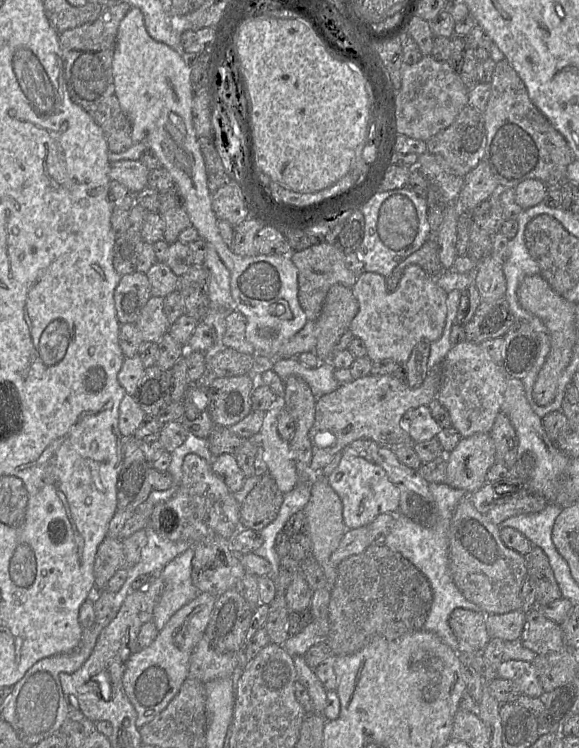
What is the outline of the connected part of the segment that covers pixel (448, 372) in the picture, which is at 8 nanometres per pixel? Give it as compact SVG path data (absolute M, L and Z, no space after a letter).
M467 340L452 346L440 365L440 384L436 399L444 406L450 416L451 427L455 428L462 438L479 433L490 433L497 415L501 412L507 379L498 365L488 357L480 344Z

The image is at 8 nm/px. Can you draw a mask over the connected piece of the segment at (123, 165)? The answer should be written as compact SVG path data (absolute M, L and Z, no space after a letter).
M120 160L111 163L109 176L112 182L122 184L137 194L148 187L149 172L140 160Z

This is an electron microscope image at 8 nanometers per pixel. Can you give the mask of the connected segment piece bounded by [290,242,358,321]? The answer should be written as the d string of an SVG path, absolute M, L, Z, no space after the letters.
M327 242L305 250L291 252L290 259L298 272L298 300L308 321L316 321L321 313L328 290L336 284L353 287L357 276L345 266L345 254Z

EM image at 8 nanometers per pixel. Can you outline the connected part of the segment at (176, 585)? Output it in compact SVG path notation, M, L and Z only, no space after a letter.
M190 547L170 561L160 572L164 581L164 591L154 608L151 620L158 631L163 629L179 609L200 593L191 578L193 556L194 549Z

